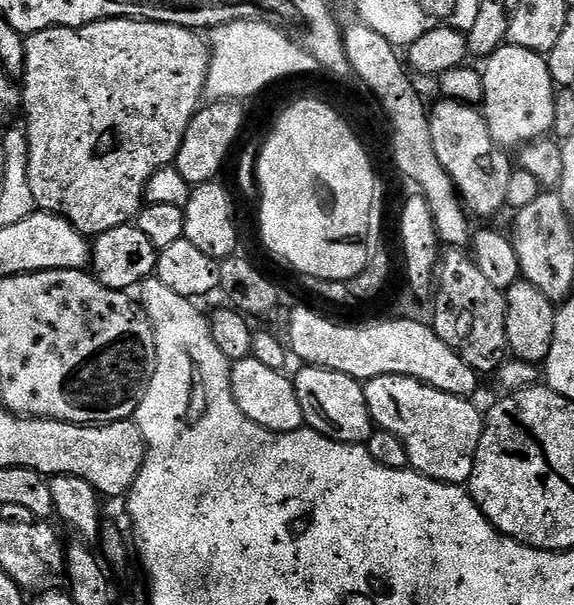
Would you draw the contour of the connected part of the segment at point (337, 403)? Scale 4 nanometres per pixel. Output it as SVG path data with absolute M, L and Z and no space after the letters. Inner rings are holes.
M304 366L301 369L301 372L294 376L294 383L305 425L326 438L337 440L340 444L367 445L374 425L366 402L364 384L353 376L329 368Z

